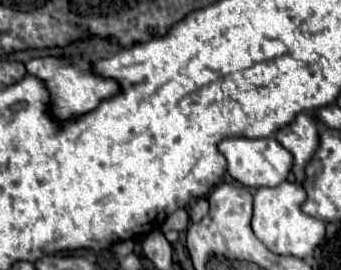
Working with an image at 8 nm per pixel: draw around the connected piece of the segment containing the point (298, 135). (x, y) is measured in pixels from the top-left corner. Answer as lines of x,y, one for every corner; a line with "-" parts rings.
300,113
290,125
282,127
276,135
276,141
284,145
294,155
294,173
296,181
304,181
304,165
310,161
318,147
318,129
316,119
310,113

